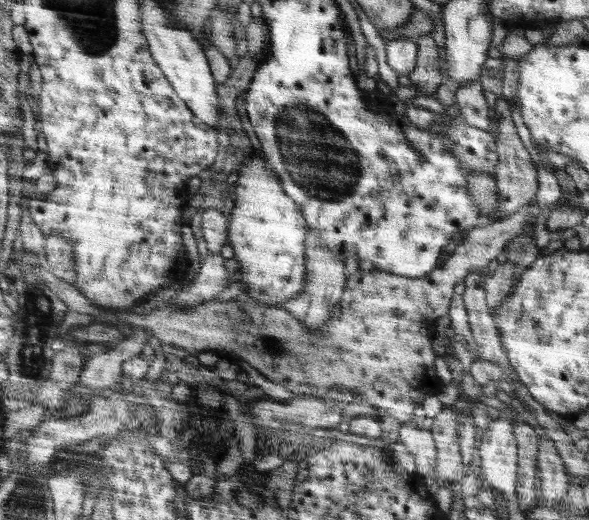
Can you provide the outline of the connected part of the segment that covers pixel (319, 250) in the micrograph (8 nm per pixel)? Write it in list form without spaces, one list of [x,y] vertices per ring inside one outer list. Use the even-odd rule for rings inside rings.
[[[311,231],[309,236],[306,237],[305,286],[295,299],[291,299],[287,303],[281,303],[278,307],[287,310],[291,316],[297,318],[307,328],[319,330],[319,328],[329,324],[331,318],[329,308],[333,308],[339,300],[342,300],[343,288],[345,288],[345,264],[343,264],[343,259],[333,251],[328,251],[318,245],[318,236]]]

